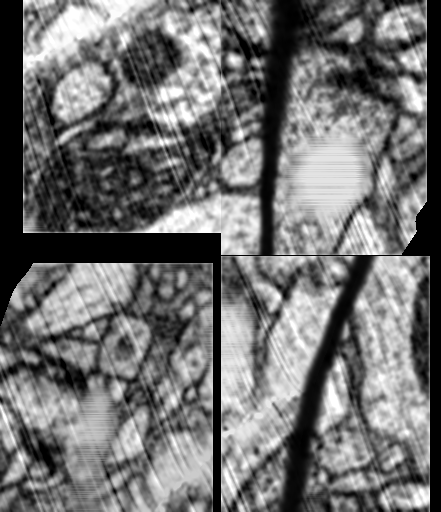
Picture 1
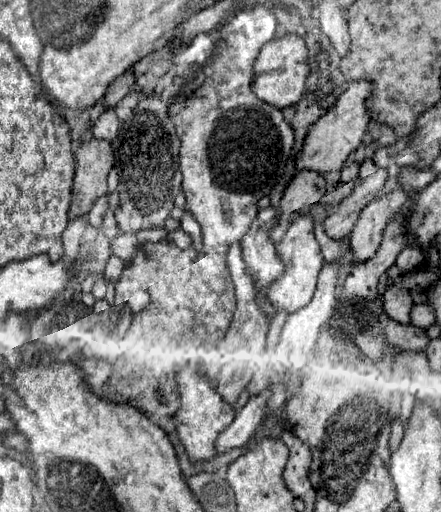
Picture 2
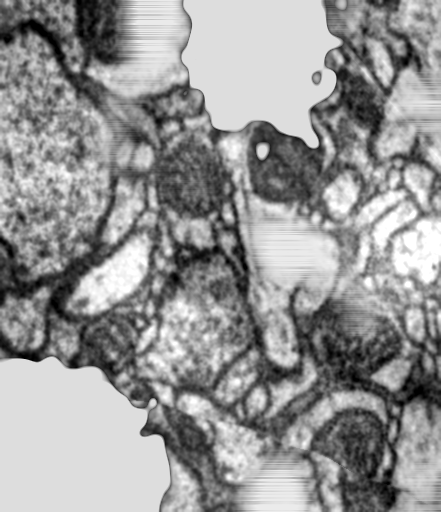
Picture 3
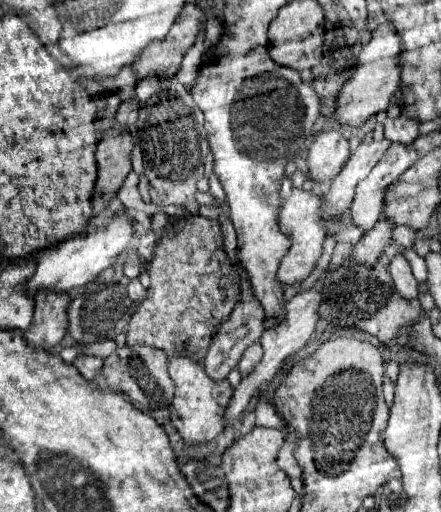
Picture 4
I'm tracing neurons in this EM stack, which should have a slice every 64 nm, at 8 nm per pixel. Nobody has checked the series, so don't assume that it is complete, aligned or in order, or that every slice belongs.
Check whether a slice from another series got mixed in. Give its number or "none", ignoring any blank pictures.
none

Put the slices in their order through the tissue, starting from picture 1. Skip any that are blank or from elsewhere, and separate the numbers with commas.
1, 2, 4, 3

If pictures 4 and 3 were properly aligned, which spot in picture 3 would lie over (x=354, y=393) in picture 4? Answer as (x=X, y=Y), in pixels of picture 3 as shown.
(x=357, y=439)

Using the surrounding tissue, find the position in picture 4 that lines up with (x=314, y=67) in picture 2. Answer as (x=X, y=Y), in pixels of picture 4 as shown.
(x=330, y=30)

